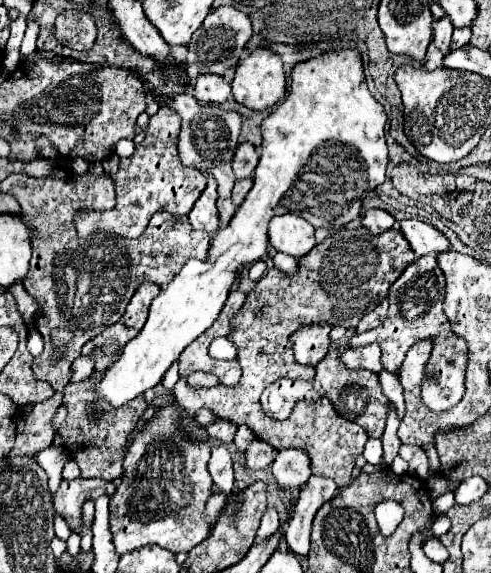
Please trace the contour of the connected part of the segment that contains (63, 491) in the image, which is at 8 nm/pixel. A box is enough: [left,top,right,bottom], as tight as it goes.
[55,478,115,536]

